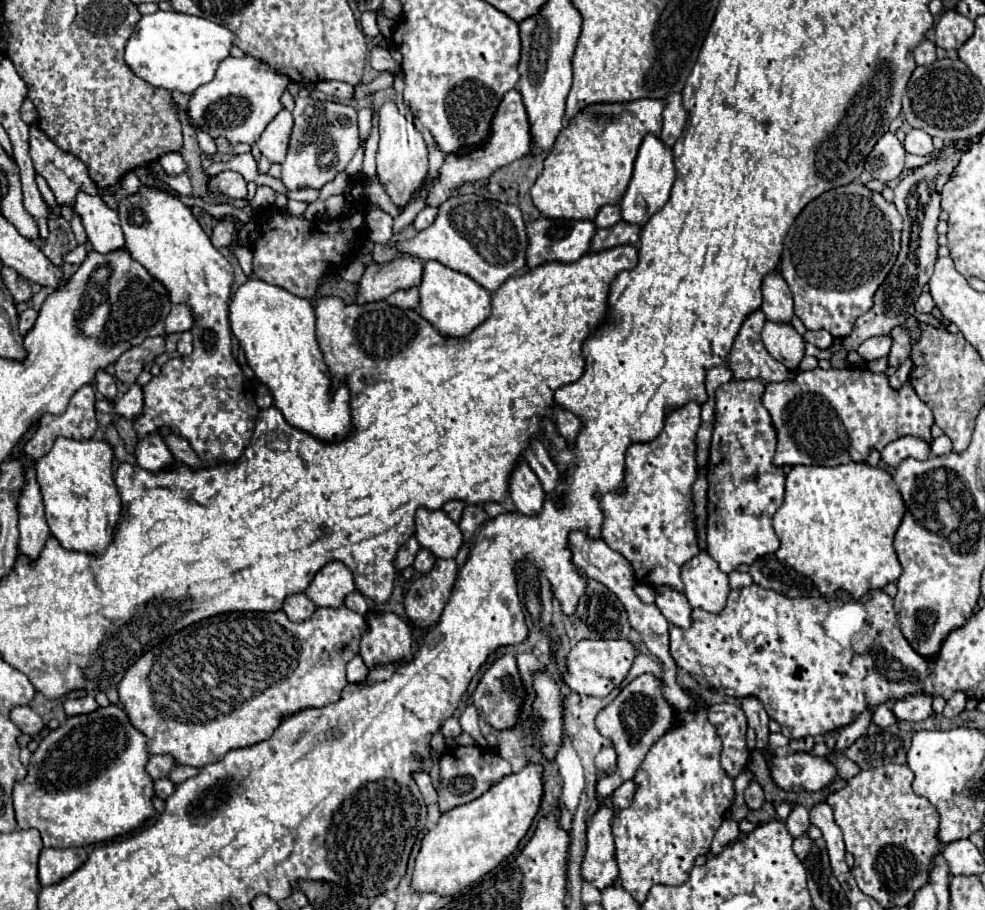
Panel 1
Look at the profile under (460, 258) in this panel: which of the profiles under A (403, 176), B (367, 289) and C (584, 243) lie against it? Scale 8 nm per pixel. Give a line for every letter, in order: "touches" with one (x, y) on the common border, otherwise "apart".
A: apart
B: touches (414, 255)
C: touches (527, 245)

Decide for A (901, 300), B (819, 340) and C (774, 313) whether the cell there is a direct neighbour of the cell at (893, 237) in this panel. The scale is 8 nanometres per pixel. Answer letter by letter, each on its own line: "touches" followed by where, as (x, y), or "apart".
A: touches (885, 277)
B: touches (822, 329)
C: touches (788, 288)

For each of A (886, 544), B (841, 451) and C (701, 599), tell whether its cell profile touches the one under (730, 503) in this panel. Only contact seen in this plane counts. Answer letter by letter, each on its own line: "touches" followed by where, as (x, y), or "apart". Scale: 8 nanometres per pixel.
A: touches (773, 515)
B: touches (772, 425)
C: touches (716, 562)

